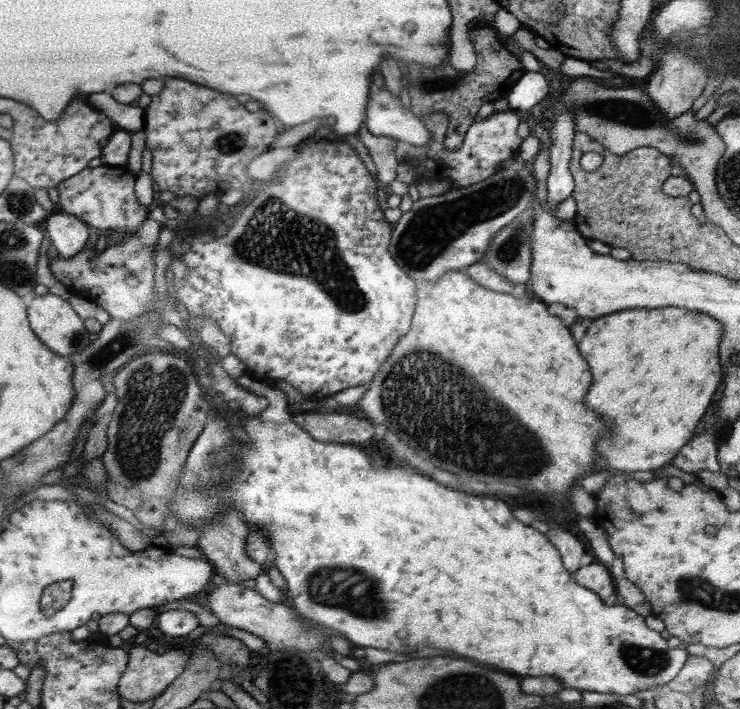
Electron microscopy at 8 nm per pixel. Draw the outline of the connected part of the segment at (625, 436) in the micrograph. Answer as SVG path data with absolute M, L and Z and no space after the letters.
M660 307L660 308L629 308L622 311L613 312L606 316L600 316L586 332L586 336L578 342L580 354L584 356L584 360L590 364L592 370L592 386L590 392L586 396L586 404L590 408L594 408L594 412L602 414L606 420L614 422L614 450L608 450L606 440L598 442L598 452L602 456L602 460L606 460L606 468L612 468L613 473L622 472L624 470L627 475L636 470L652 470L664 466L668 460L672 460L678 454L678 451L692 439L694 430L700 422L700 418L704 416L704 412L708 410L712 398L715 398L716 390L720 389L724 384L723 366L721 365L721 358L719 357L719 349L721 348L722 335L724 335L724 328L722 324L718 323L714 317L709 314L688 310L687 308L678 307Z

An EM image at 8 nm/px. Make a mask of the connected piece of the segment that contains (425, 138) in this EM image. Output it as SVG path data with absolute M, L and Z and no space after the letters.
M384 92L369 94L367 102L366 128L374 136L387 136L411 144L424 146L430 140L429 130L421 118L406 109L398 96Z

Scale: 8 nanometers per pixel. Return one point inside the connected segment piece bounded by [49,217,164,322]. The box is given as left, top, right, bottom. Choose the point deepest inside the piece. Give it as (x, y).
(120, 279)

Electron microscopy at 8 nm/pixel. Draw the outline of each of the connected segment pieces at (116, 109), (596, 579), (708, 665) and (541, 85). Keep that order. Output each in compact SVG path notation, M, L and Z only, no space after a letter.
M110 91L90 94L86 101L91 107L105 114L116 126L121 126L126 131L144 128L145 109L133 104L125 105L114 100Z
M592 562L574 573L574 580L595 592L602 600L616 592L615 581L610 569L600 562Z
M688 655L686 664L674 680L666 684L676 692L694 692L712 682L716 675L716 667L708 658L698 655Z
M525 71L508 96L513 111L522 112L536 106L550 90L548 80L538 71Z

